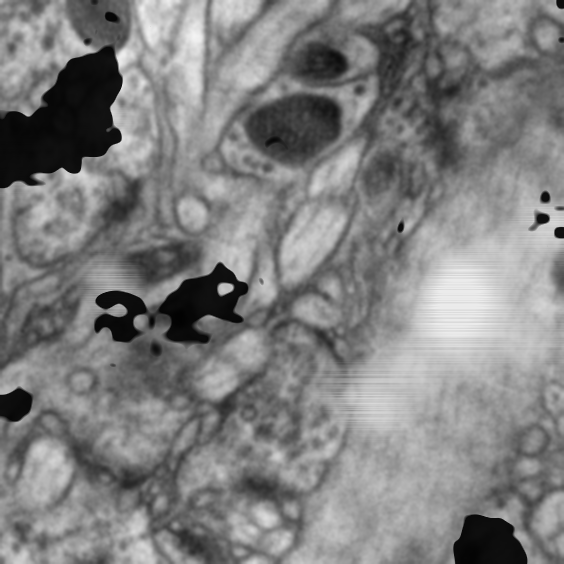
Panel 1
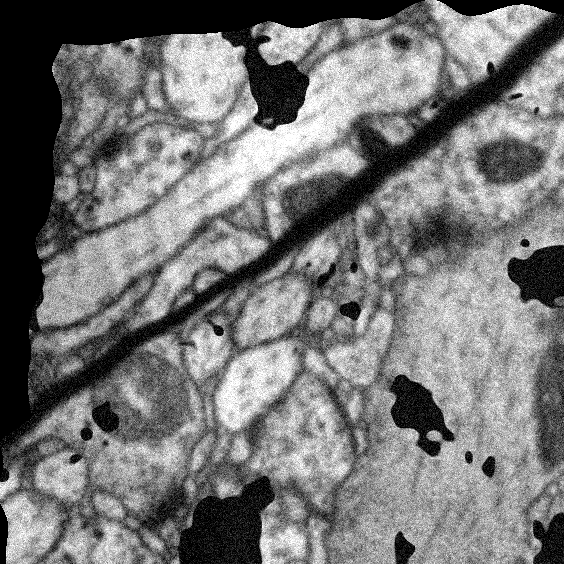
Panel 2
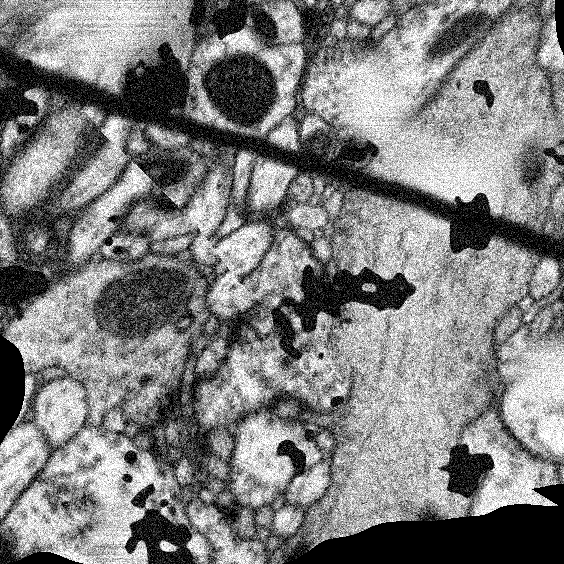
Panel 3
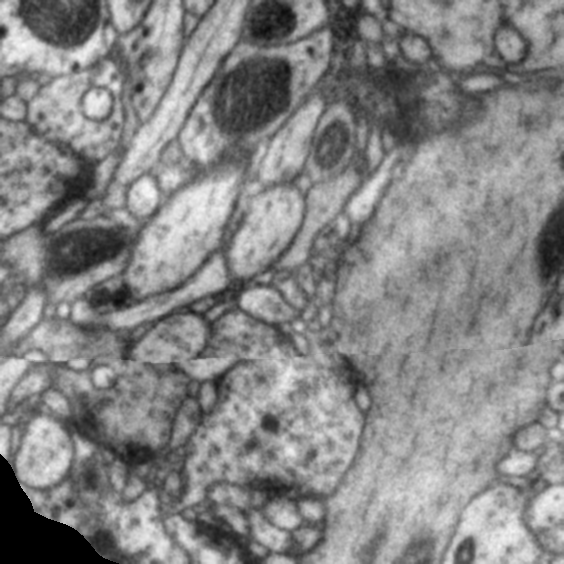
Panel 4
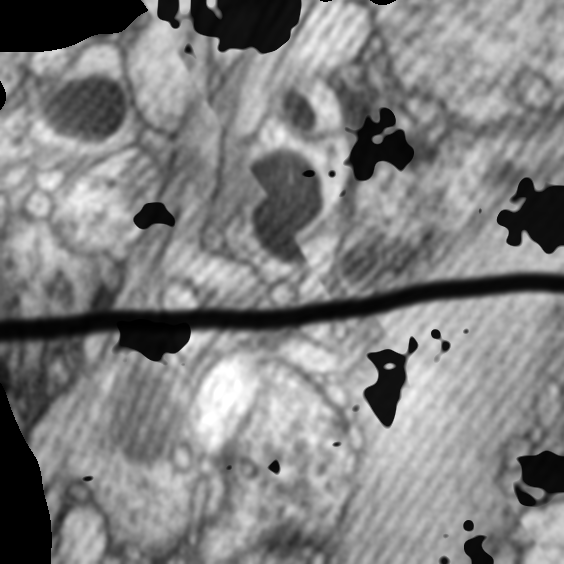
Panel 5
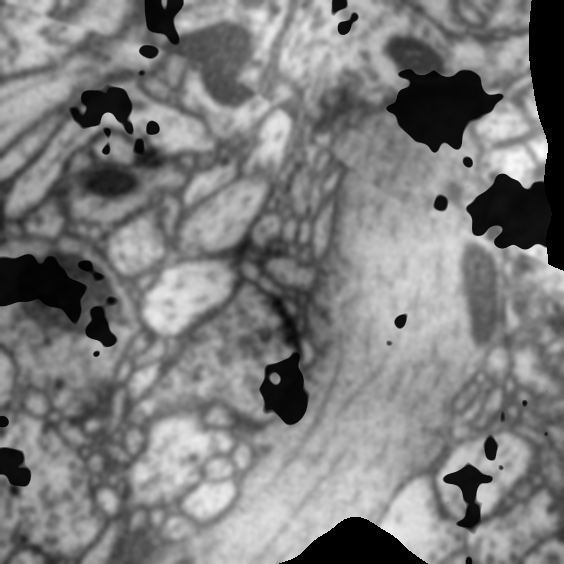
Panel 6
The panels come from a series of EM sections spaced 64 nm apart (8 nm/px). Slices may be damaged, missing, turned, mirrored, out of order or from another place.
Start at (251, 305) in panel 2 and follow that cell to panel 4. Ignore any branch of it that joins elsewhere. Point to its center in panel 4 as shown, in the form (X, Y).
(272, 219)

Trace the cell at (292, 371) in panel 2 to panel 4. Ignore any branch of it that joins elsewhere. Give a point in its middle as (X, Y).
(176, 339)

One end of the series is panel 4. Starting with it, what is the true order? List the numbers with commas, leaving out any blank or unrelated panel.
4, 1, 5, 3, 6, 2

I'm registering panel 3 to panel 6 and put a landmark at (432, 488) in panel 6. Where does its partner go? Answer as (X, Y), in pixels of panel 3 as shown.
(502, 433)

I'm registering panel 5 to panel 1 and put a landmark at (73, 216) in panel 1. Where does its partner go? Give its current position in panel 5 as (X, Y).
(63, 309)

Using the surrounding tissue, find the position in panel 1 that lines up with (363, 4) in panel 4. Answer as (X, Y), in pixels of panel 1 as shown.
(407, 38)

